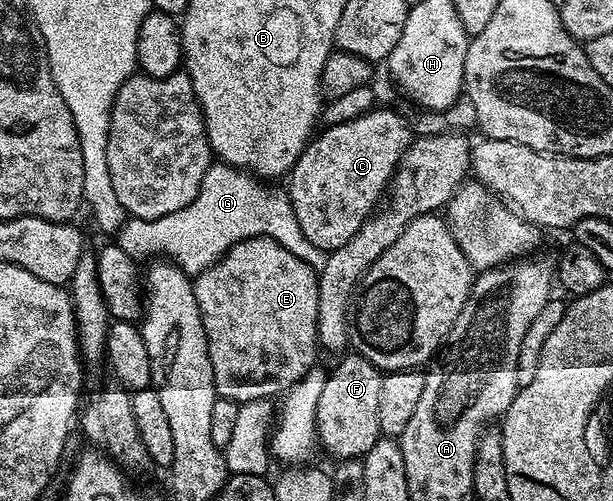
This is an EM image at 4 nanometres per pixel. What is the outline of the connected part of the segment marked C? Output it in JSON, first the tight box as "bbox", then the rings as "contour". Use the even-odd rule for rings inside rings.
{"bbox":[285,109,412,253],"contour":[[[376,109],[365,112],[361,117],[353,117],[353,121],[323,127],[307,144],[301,157],[297,157],[285,179],[285,190],[291,199],[293,213],[297,213],[297,225],[301,225],[301,233],[305,233],[305,237],[309,237],[309,241],[313,241],[313,245],[317,245],[317,249],[324,253],[345,245],[345,241],[349,241],[349,237],[353,237],[353,233],[357,233],[357,229],[361,229],[361,225],[365,225],[365,221],[375,214],[391,186],[391,177],[401,157],[412,142],[412,124],[408,120],[406,123],[395,111]]]}

